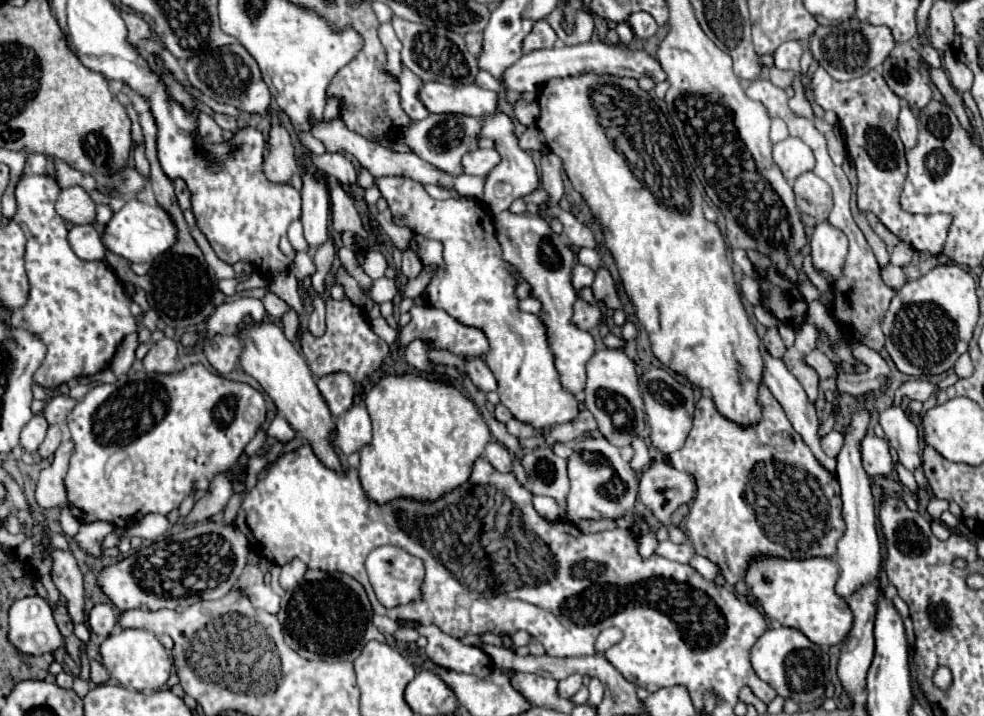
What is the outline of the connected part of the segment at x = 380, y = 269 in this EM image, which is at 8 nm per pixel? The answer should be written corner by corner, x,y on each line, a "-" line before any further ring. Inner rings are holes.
368,248
368,250
364,252
364,262
362,262
362,268
364,268
364,272
366,272
372,280
382,278
382,276
384,276
386,266
388,266
388,262
384,260
384,256
382,256
378,250

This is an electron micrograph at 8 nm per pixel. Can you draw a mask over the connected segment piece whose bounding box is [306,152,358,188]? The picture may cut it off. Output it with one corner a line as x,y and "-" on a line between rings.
326,152
322,156
306,154
306,162
316,170
334,176
344,188
356,184
356,176
358,176
356,166
342,154
330,154
330,152

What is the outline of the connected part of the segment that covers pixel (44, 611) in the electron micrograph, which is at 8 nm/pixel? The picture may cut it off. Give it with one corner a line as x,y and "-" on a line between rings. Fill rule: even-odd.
40,596
16,600
10,608
10,642
24,654
56,652
64,640
48,602

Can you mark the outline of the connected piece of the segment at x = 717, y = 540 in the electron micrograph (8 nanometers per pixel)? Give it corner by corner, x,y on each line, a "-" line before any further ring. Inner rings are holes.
764,384
758,386
758,404
762,408
762,420
744,428
732,420
726,420
716,410
710,396
702,396
696,402
694,428
684,448
668,456
672,468
692,474
696,482
696,498
686,520
688,536
692,538
696,552
716,562
722,570
724,580
728,580
728,584
732,586
742,582
748,564
762,556
774,556
782,560
834,556
836,542
846,530
836,476
832,472
826,472
826,468
818,464
810,448
804,444
802,436
794,432
778,400
774,400

